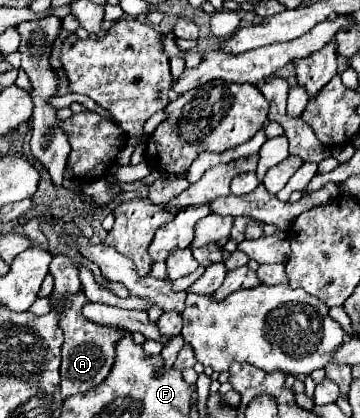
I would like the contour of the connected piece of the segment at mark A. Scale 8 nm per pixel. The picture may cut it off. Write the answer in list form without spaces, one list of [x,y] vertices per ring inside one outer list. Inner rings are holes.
[[[83,290],[65,296],[57,302],[53,302],[53,296],[49,296],[51,308],[57,310],[59,314],[59,328],[65,334],[65,342],[61,348],[61,394],[63,398],[69,398],[73,394],[83,394],[87,390],[91,390],[93,386],[99,386],[115,360],[115,342],[119,342],[119,338],[123,338],[125,332],[121,326],[103,326],[103,324],[95,324],[91,320],[87,320],[81,312],[81,308],[89,302],[89,298],[85,296]]]

